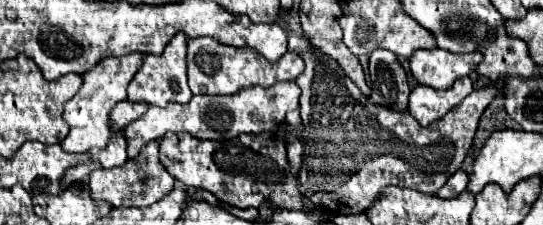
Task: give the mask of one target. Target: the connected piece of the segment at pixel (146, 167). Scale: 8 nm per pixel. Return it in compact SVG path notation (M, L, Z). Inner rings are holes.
M148 142L140 154L132 160L128 160L124 166L118 168L102 168L102 170L94 170L90 174L88 180L90 186L90 196L94 200L102 200L112 204L114 208L120 206L134 206L134 208L142 208L142 206L150 206L154 202L158 202L162 196L166 196L172 188L174 188L174 178L164 170L164 166L160 166L158 160L158 142Z

